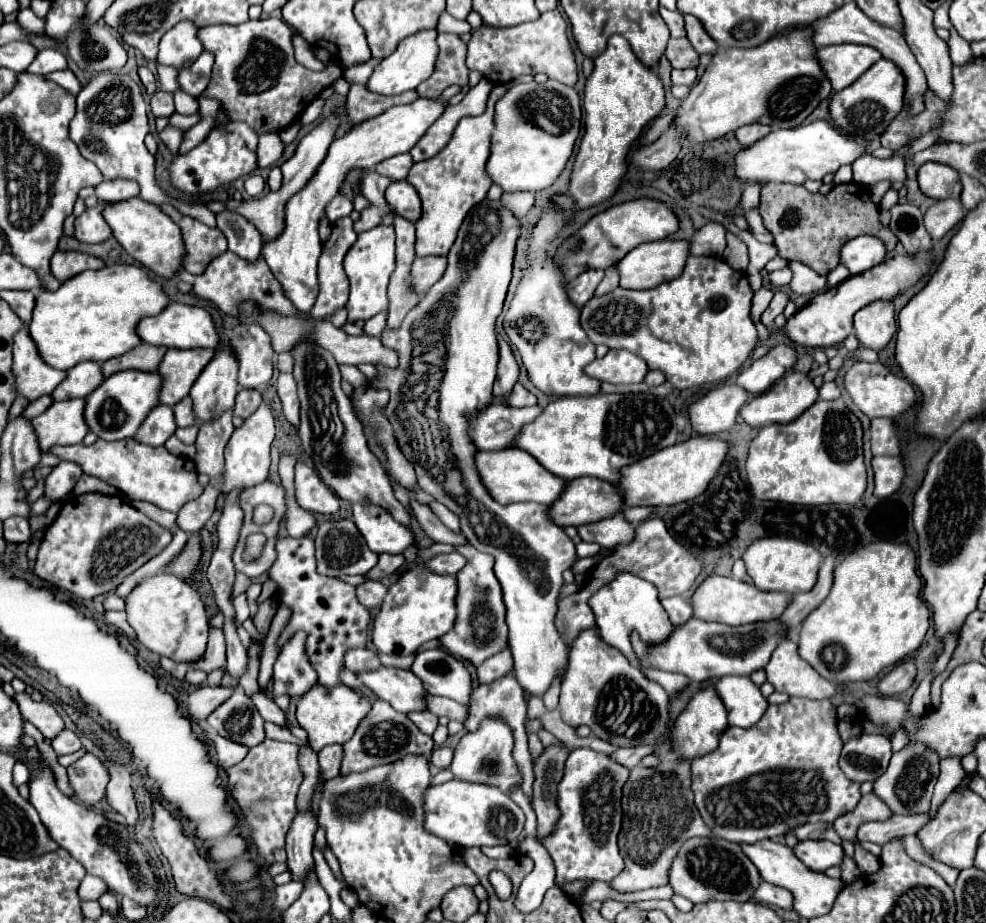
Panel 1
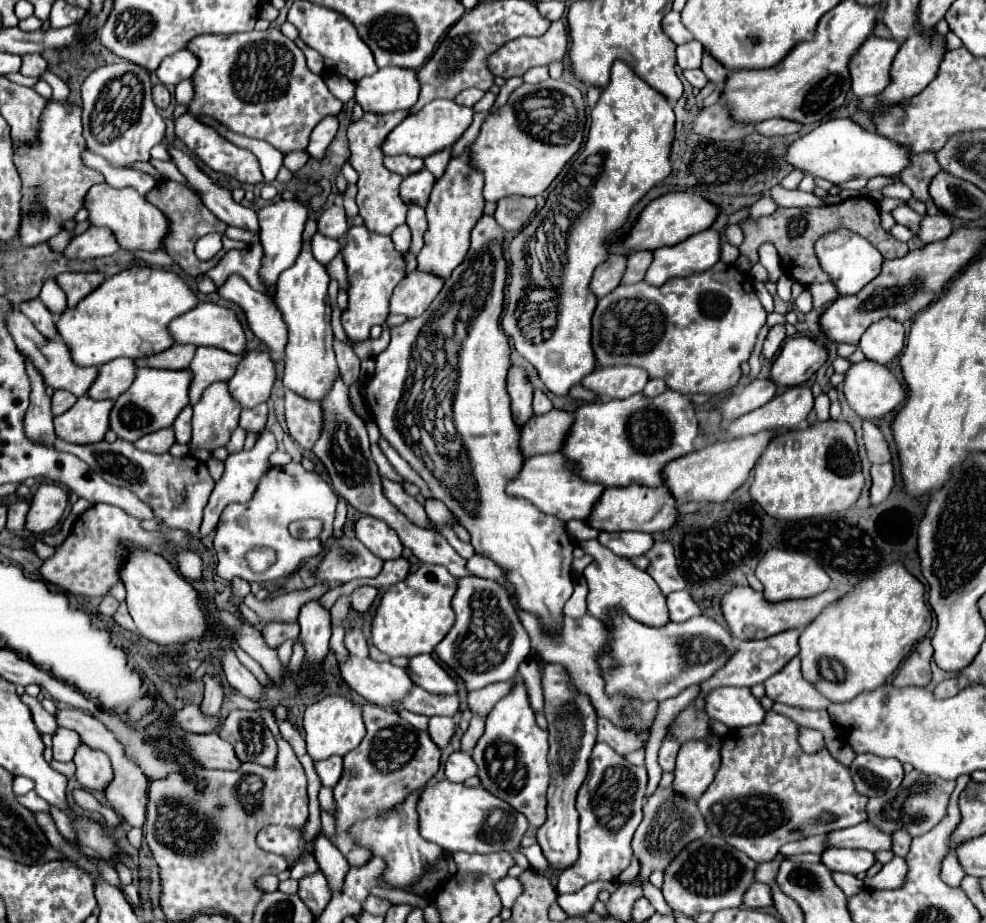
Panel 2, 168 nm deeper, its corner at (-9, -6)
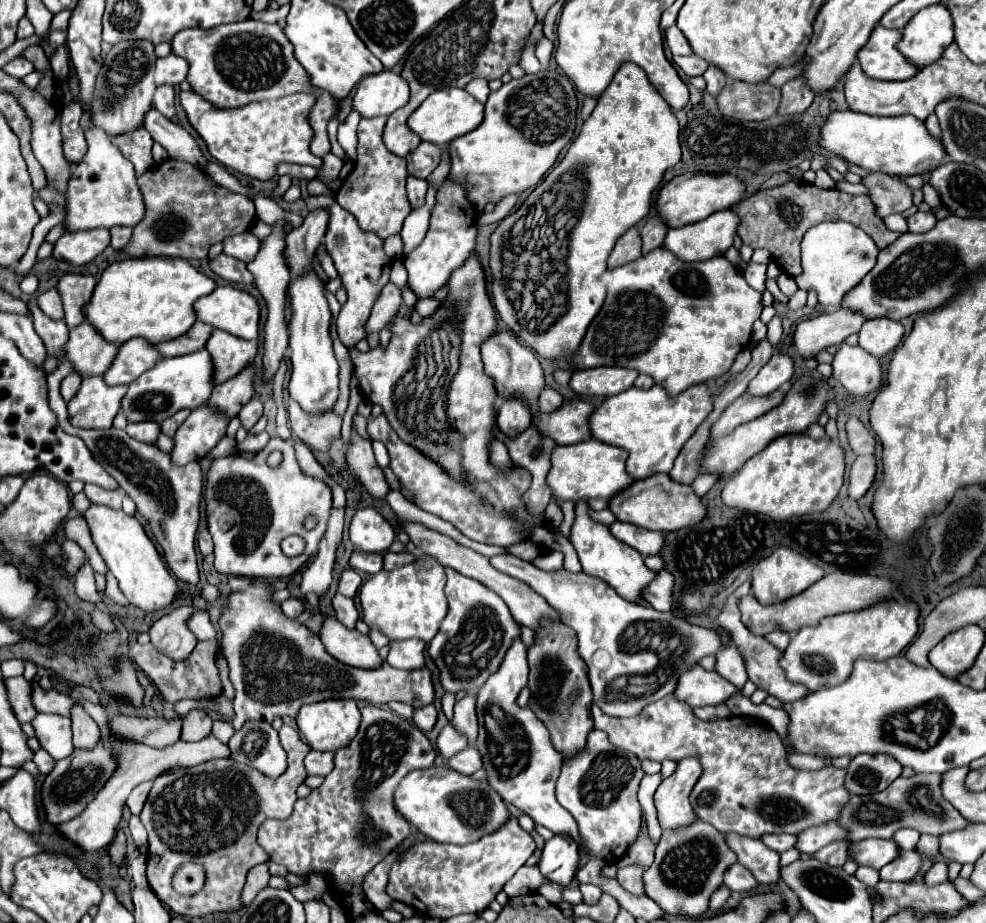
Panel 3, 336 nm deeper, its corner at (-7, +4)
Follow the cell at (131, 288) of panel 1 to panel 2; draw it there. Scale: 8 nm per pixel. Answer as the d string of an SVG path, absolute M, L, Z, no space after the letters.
M132 266L122 270L110 278L106 278L96 290L92 290L86 298L82 298L74 308L66 308L58 320L56 330L66 342L72 360L76 366L100 366L114 358L144 358L158 352L164 352L174 344L168 334L168 324L192 310L198 304L196 294L188 288L188 284L168 268L152 268L152 266Z

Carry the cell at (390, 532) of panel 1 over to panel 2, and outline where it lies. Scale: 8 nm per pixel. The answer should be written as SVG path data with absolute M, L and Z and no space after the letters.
M362 516L356 522L356 536L358 540L378 558L382 560L394 560L402 556L402 542L390 526L386 526L382 520L372 518L372 516Z

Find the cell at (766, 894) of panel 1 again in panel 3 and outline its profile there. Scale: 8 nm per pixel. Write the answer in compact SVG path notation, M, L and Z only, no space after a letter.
M738 862L732 864L728 874L724 874L724 884L734 892L748 892L748 890L754 890L758 886L752 872L748 872L748 868L744 868Z

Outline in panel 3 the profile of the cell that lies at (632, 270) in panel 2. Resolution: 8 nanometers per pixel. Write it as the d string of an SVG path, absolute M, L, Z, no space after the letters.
M652 216L648 218L648 222L642 226L640 234L642 234L642 250L644 254L648 254L650 250L658 248L662 242L664 242L664 236L668 232L668 226L662 222L660 216Z

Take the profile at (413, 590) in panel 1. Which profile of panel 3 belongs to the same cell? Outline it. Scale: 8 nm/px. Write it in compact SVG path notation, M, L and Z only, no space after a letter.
M420 556L412 564L394 570L382 570L370 576L360 588L360 604L364 614L362 618L372 630L384 630L382 634L386 634L390 642L408 638L420 638L424 642L430 642L436 636L440 622L444 620L448 610L444 584L444 568L432 556Z

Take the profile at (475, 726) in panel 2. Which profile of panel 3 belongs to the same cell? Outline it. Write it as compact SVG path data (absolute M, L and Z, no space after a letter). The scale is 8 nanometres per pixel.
M448 724L448 726L440 732L440 736L438 736L438 740L436 740L436 746L438 746L438 752L442 754L442 758L444 758L444 762L446 762L446 760L452 758L456 752L460 752L460 750L466 748L466 738L464 738L460 732L456 732L456 730L452 728L452 724Z

